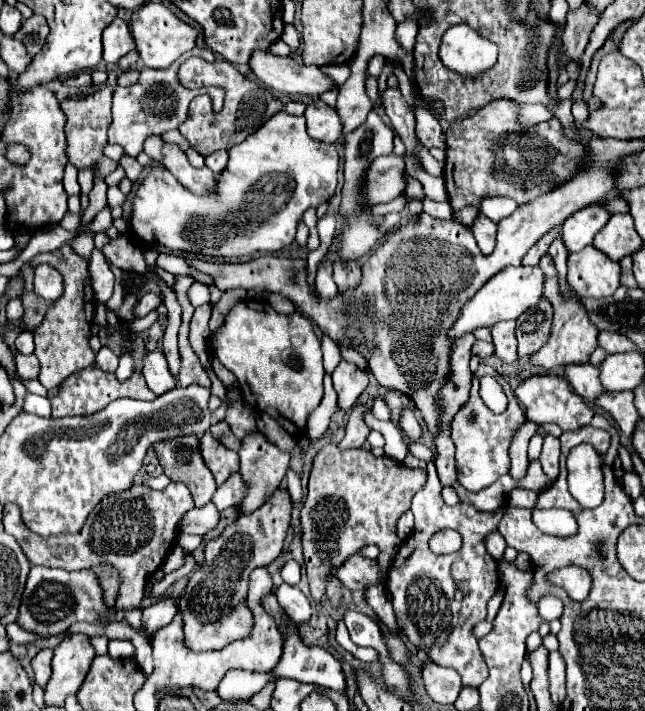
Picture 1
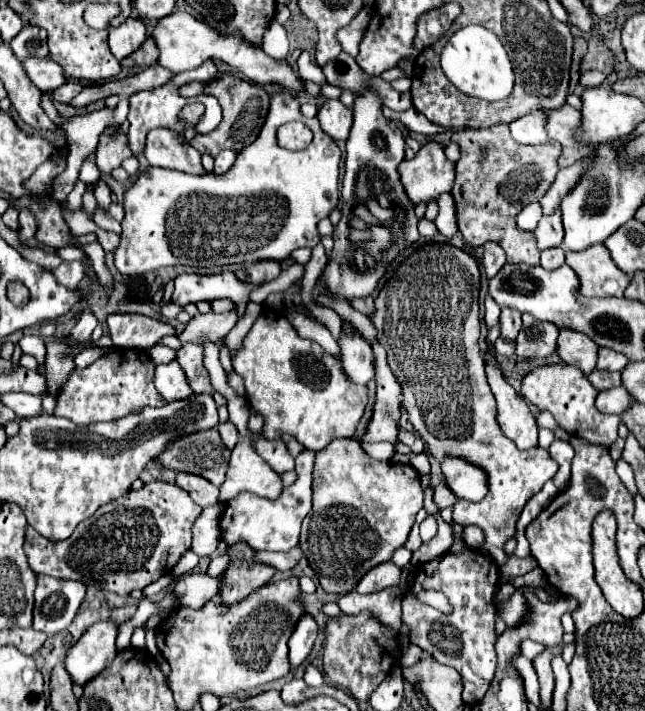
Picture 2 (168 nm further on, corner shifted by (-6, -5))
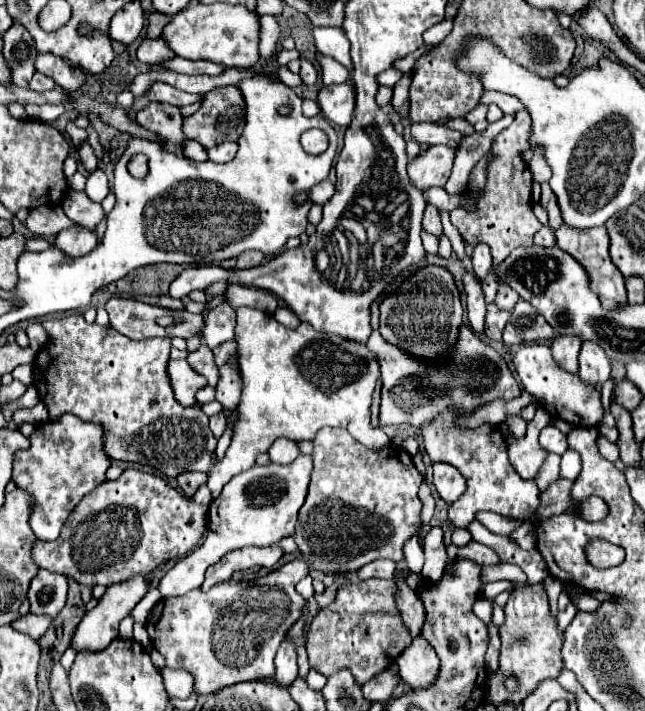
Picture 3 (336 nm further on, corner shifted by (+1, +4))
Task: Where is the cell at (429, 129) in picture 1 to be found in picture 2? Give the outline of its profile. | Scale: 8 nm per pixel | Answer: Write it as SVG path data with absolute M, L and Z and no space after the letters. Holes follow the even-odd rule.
M431 141L411 161L399 165L401 183L409 199L417 205L437 199L441 193L451 193L455 181L455 163L445 157L444 146Z

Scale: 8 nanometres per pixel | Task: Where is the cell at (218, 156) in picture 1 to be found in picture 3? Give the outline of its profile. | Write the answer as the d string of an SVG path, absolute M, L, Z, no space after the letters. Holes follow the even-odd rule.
M222 142L222 144L208 150L208 160L212 160L212 162L228 162L228 160L232 160L236 156L236 150L238 150L236 142Z

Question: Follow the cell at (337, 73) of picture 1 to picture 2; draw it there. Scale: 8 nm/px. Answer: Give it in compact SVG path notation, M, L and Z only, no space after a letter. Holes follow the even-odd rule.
M303 51L301 57L299 57L299 61L297 61L297 73L299 73L301 79L309 79L309 81L315 81L319 85L325 85L325 77L323 77L321 67L311 61L311 57L309 57L307 51Z

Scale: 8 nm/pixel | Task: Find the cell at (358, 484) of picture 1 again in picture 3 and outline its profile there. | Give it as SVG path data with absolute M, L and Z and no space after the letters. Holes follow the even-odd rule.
M322 428L312 440L312 446L314 470L294 534L304 560L324 574L350 576L378 558L398 558L394 562L400 562L404 558L402 540L416 534L418 514L422 510L418 488L424 478L416 470L412 456L396 446L380 450L366 448L342 428ZM322 482L326 482L326 490L320 488ZM378 534L384 538L376 538Z

